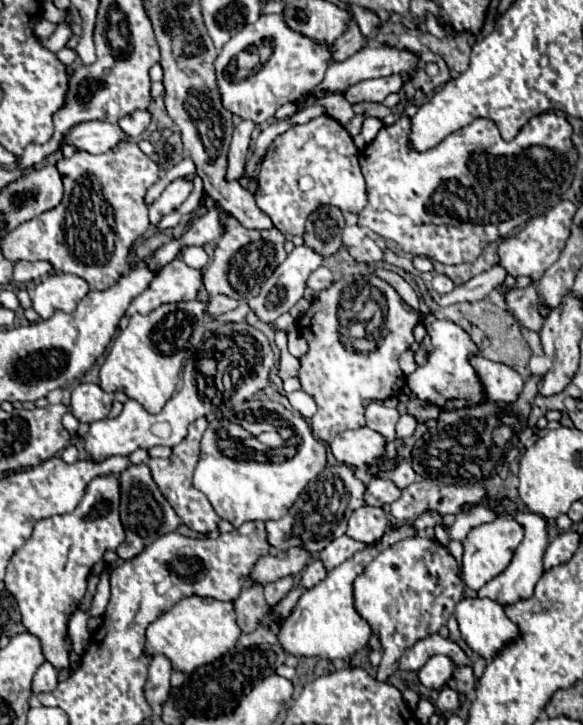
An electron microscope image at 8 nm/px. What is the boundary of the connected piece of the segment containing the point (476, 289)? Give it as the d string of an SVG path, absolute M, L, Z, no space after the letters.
M497 265L497 267L493 267L493 269L485 271L485 273L481 273L481 275L473 277L473 279L469 279L467 283L455 287L455 291L449 293L449 295L439 295L435 289L427 289L427 291L429 291L431 299L433 299L437 305L441 305L441 307L447 307L447 305L453 305L453 303L459 303L459 301L481 301L481 299L485 299L495 287L503 285L505 277L507 277L507 271Z

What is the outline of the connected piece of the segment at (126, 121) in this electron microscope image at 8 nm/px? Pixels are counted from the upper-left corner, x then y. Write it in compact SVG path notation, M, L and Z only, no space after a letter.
M137 109L137 113L131 113L129 117L117 121L117 125L127 133L127 137L141 135L149 123L151 123L151 113L147 109Z

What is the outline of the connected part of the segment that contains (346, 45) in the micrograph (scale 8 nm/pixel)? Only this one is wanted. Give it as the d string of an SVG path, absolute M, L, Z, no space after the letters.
M351 23L351 25L347 27L347 31L329 47L329 49L333 49L333 53L331 53L331 63L335 63L335 61L345 61L345 59L351 57L353 53L357 53L365 43L367 43L367 39L363 39L357 23Z

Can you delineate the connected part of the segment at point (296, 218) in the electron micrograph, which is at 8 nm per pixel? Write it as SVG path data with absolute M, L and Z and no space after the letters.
M329 115L293 125L265 153L257 177L257 207L271 217L283 235L303 235L309 213L321 205L335 205L343 213L359 213L367 205L367 191L357 155L359 151L347 129Z

